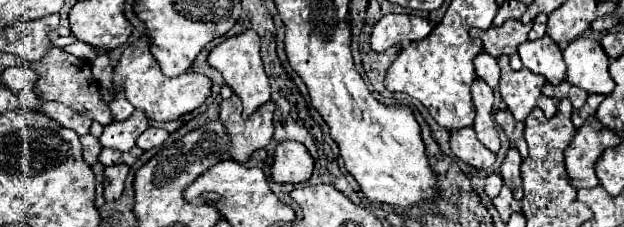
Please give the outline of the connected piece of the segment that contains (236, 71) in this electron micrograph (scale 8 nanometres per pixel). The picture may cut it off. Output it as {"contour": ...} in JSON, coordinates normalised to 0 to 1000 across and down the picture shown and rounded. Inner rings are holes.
{"contour":[[[391,137],[385,154],[365,163],[359,189],[346,198],[337,225],[330,278],[340,304],[353,313],[359,366],[388,436],[388,507],[401,507],[404,489],[410,489],[410,471],[423,463],[433,436],[433,366],[417,260],[417,163],[410,154],[410,137]]]}

